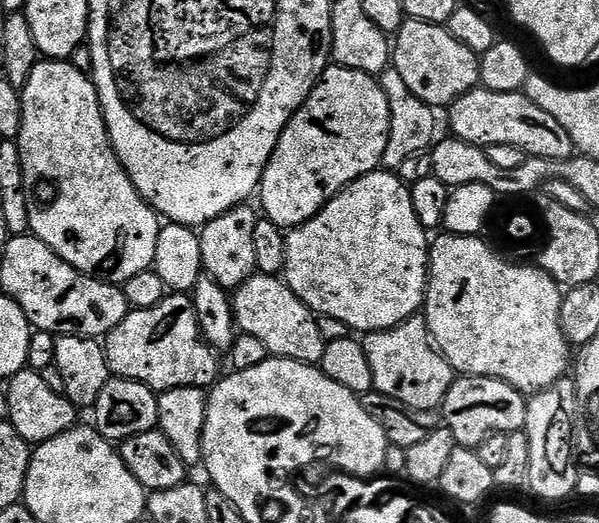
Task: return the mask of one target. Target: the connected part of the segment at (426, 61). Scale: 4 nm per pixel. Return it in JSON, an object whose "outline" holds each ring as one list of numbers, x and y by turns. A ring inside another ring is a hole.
{"outline":[[405,18,392,43,391,66,406,81,406,89,427,107,447,109,458,97,470,93,480,82,480,56,450,37,447,26]]}

